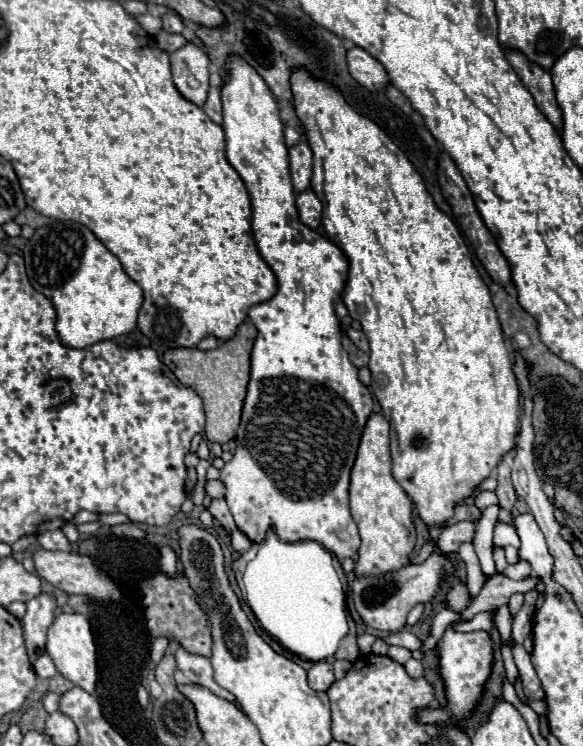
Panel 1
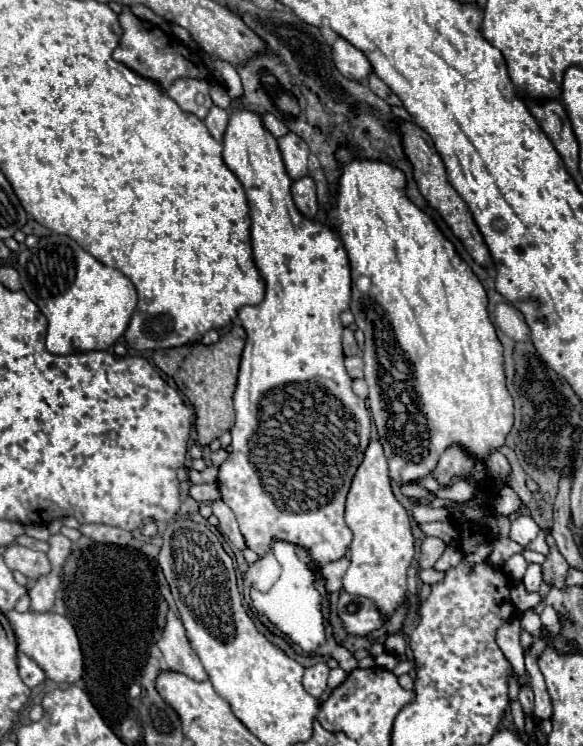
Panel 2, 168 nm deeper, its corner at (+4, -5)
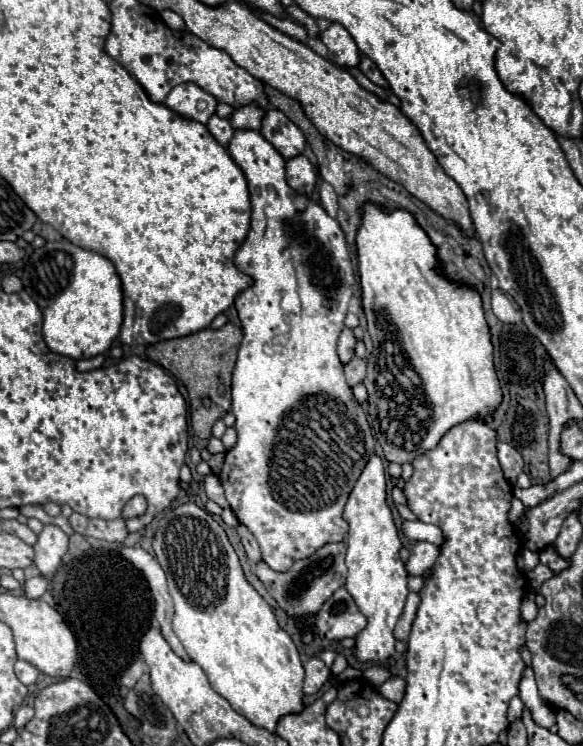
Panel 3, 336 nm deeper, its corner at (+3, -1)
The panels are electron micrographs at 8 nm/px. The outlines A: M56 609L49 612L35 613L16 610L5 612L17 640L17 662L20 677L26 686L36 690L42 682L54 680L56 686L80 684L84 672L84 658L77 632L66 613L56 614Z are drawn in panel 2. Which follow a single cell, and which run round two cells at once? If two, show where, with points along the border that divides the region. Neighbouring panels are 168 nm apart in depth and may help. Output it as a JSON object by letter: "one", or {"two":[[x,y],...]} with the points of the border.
{"A":{"two":[[18,652],[25,653],[31,657],[41,667],[47,679]]}}

